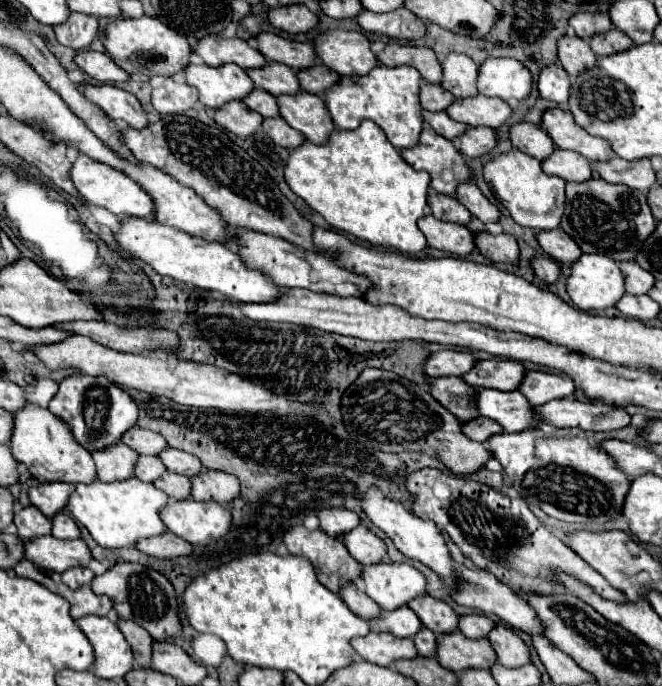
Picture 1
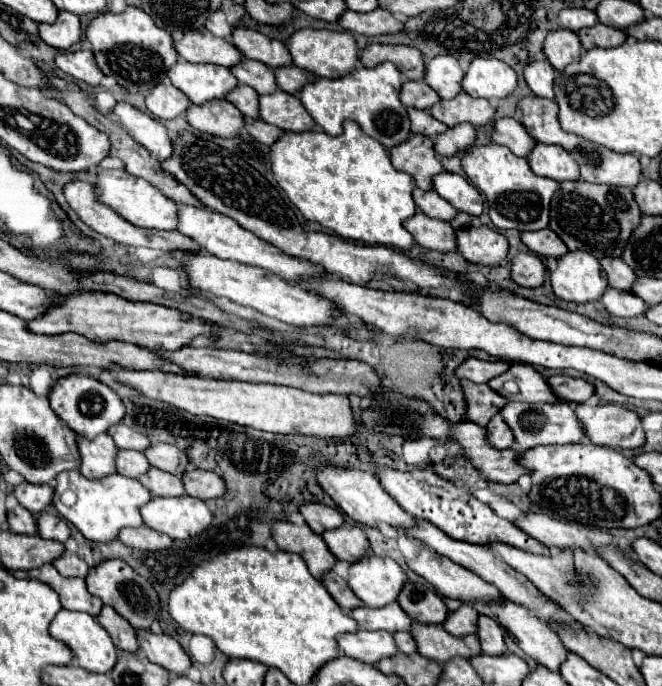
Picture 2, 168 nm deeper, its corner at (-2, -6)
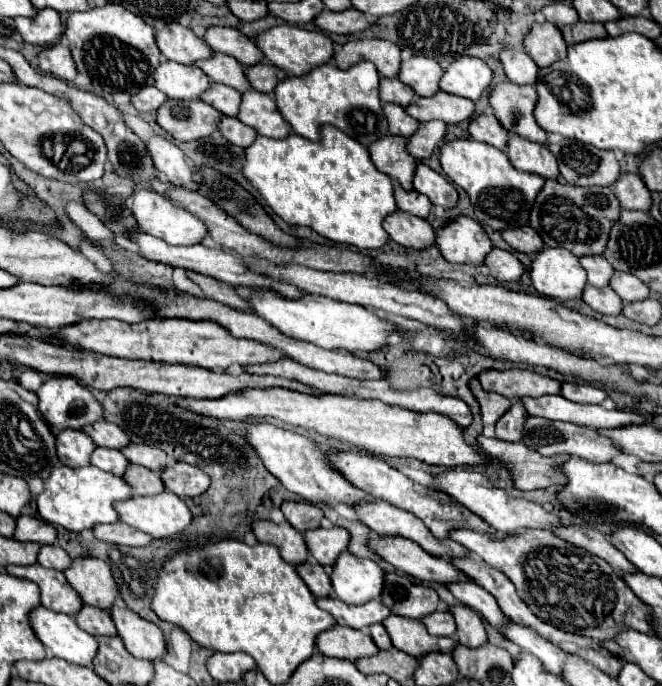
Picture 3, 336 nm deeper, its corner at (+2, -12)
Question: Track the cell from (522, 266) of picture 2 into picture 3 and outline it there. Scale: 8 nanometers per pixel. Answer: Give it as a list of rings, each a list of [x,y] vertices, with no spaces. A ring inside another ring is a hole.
[[[492,248],[484,258],[484,264],[488,266],[490,276],[494,276],[498,282],[516,282],[524,272],[524,266],[518,262],[518,258],[500,248]]]

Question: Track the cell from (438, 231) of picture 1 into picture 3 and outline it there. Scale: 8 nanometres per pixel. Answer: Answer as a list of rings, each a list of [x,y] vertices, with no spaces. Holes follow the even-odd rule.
[[[396,210],[392,216],[384,218],[384,230],[404,248],[428,248],[436,238],[432,226],[424,218],[406,214],[402,210]]]

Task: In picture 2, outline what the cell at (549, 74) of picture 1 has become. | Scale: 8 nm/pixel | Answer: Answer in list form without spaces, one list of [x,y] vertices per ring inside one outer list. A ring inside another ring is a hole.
[[[548,60],[530,62],[524,68],[524,78],[526,78],[530,90],[536,96],[554,100],[554,78],[556,78],[556,72],[554,72],[554,68],[550,66]]]

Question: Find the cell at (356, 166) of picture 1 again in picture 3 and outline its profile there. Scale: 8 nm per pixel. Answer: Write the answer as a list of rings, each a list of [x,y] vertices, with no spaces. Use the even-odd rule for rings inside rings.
[[[322,126],[318,142],[306,140],[298,134],[290,134],[282,140],[258,136],[244,150],[242,174],[262,194],[266,204],[288,224],[308,226],[332,242],[350,244],[358,250],[378,250],[390,240],[382,228],[382,220],[396,210],[392,180],[384,172],[376,170],[368,150],[360,142],[334,126]]]

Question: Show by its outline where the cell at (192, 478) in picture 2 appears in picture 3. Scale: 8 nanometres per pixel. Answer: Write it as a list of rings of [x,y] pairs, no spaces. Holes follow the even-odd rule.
[[[174,462],[160,472],[160,478],[166,490],[174,492],[180,498],[194,498],[208,490],[210,478],[196,466],[186,462]]]

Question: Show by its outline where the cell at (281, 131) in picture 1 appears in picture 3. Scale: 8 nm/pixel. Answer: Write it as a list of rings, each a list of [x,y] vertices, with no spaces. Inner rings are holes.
[[[222,116],[220,124],[218,124],[218,130],[222,132],[222,136],[228,142],[232,142],[236,146],[242,146],[242,148],[252,144],[254,138],[256,138],[256,130],[254,128],[242,124],[238,118],[230,118],[230,116]]]

